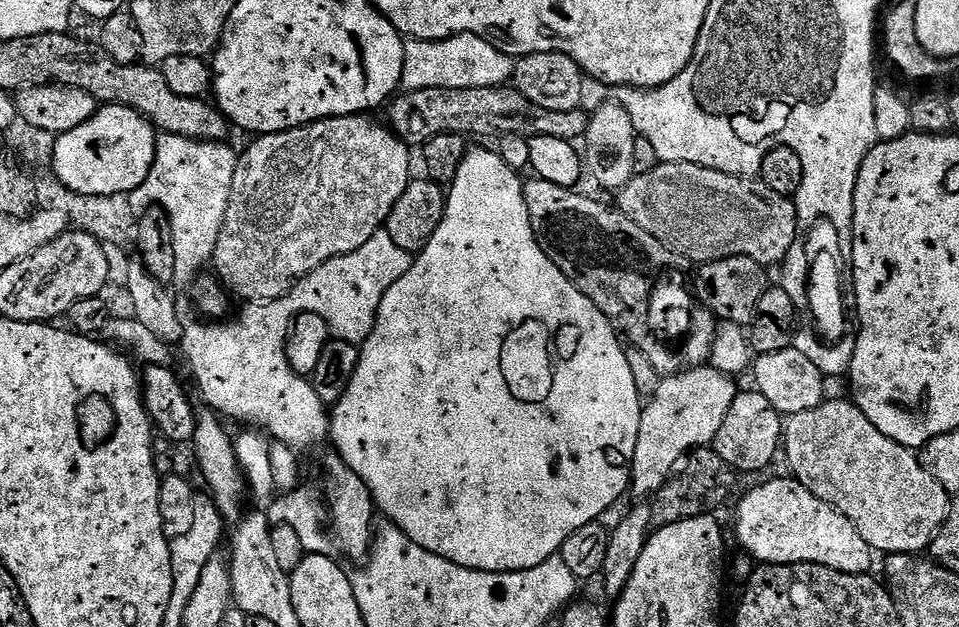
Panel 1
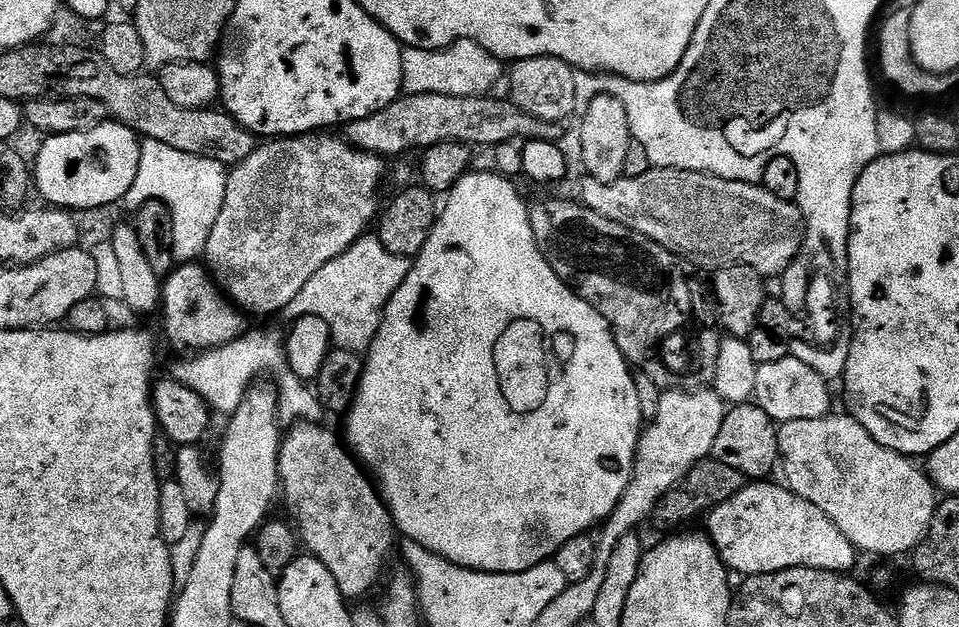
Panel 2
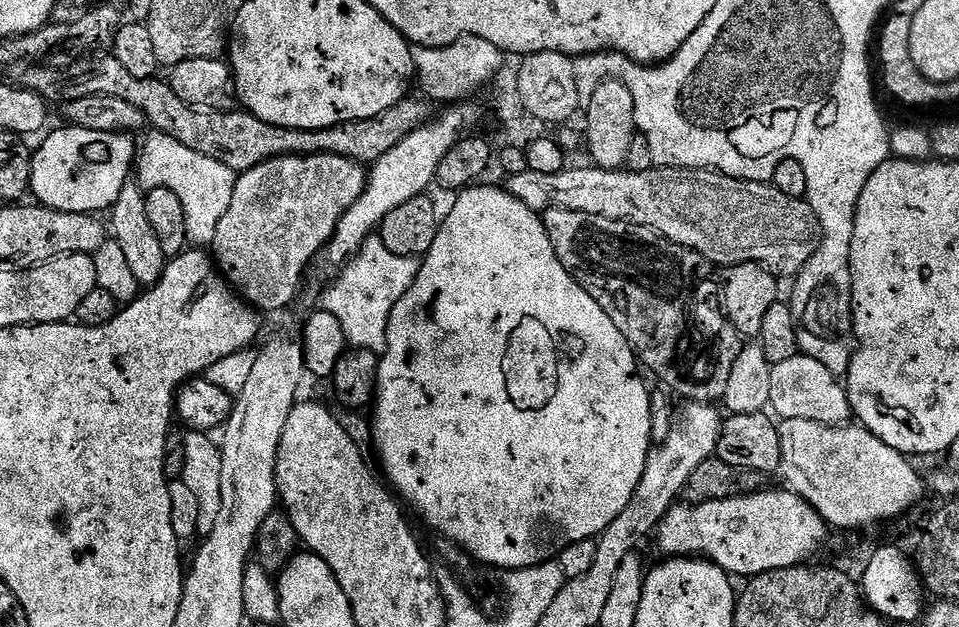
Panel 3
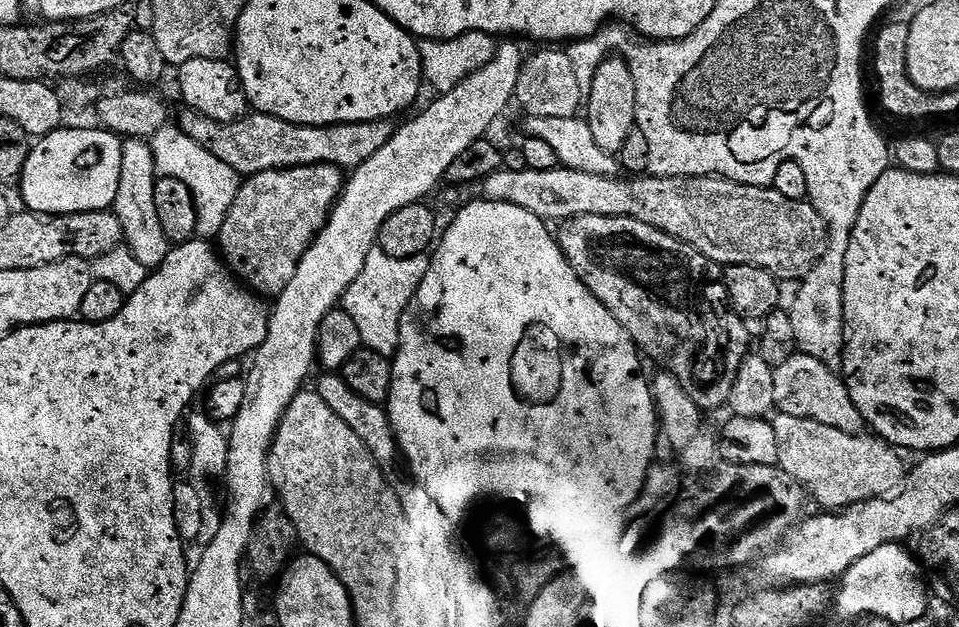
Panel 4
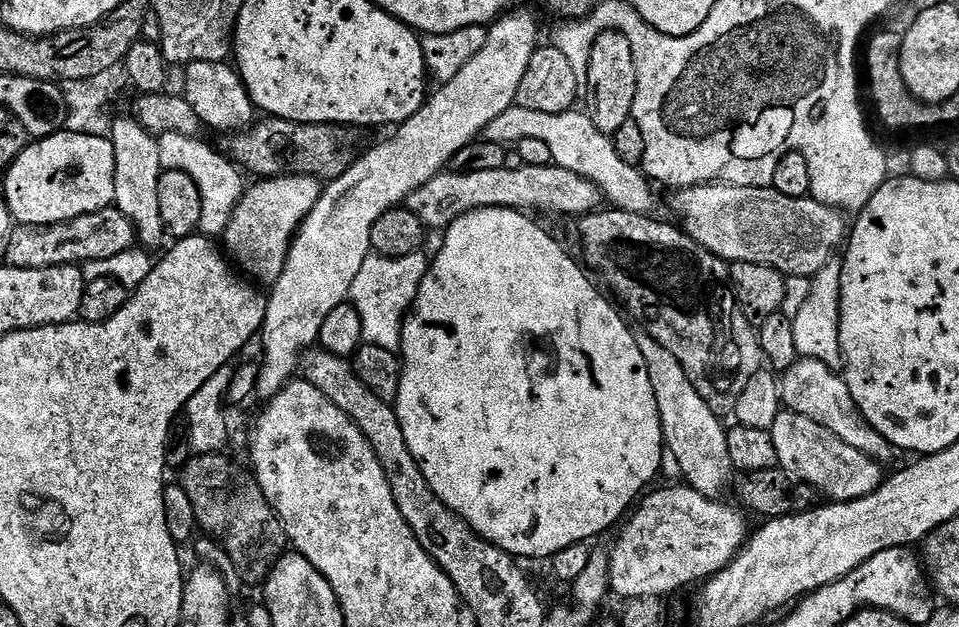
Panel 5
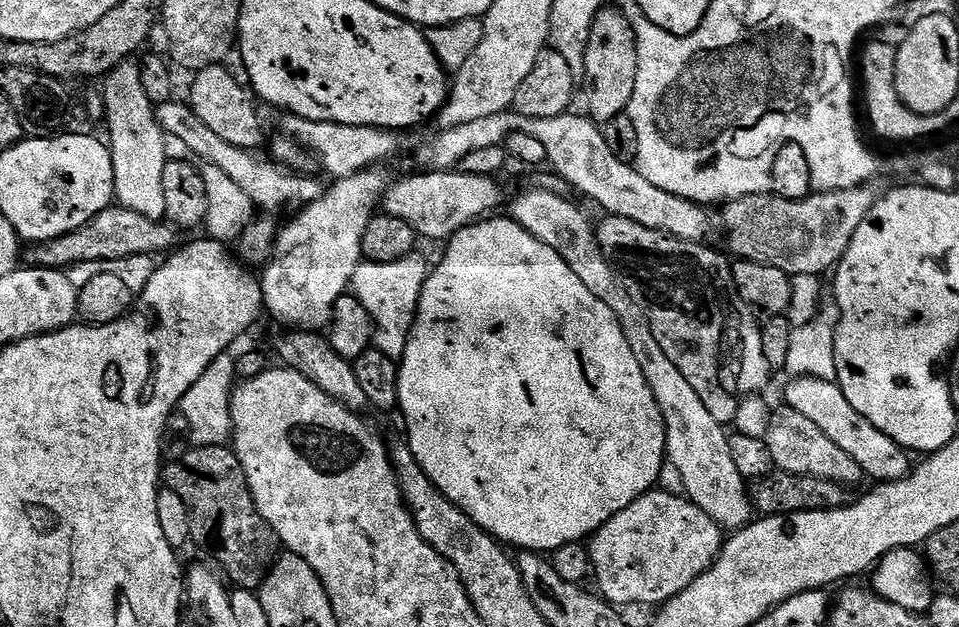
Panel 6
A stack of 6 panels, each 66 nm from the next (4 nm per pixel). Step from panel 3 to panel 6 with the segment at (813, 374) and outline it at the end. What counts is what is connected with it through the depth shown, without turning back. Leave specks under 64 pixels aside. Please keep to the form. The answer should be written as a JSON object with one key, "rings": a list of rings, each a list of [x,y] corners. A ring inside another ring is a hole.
{"rings":[[[797,376],[787,382],[789,384],[788,389],[784,392],[783,403],[798,414],[802,414],[802,418],[810,418],[810,422],[814,422],[814,426],[818,426],[818,430],[822,430],[826,434],[826,438],[830,438],[830,442],[834,442],[834,446],[846,450],[846,454],[850,454],[850,458],[854,458],[854,462],[858,462],[860,471],[865,477],[873,476],[873,481],[887,482],[902,480],[908,475],[910,471],[909,453],[901,448],[898,442],[894,442],[886,434],[882,434],[882,430],[874,427],[866,417],[858,414],[858,410],[854,410],[854,406],[850,406],[846,394],[835,380],[823,380],[814,376]]]}

